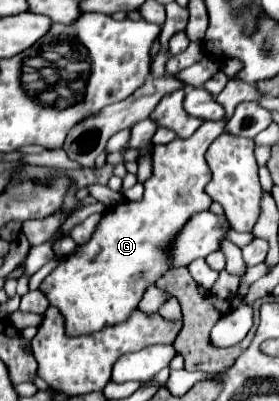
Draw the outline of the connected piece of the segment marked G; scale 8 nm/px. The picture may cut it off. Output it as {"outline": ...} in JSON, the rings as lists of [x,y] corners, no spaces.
{"outline":[[[203,123],[195,131],[195,135],[187,139],[177,137],[167,145],[157,145],[153,155],[153,175],[145,183],[147,189],[143,199],[137,203],[119,203],[115,207],[109,207],[97,223],[91,239],[83,245],[77,245],[77,249],[71,255],[63,257],[59,265],[45,277],[45,281],[41,283],[41,291],[49,299],[49,303],[61,311],[65,319],[65,333],[69,337],[97,333],[105,327],[127,321],[129,315],[137,309],[137,303],[141,301],[147,287],[155,285],[157,279],[171,269],[167,255],[175,237],[195,213],[207,211],[211,205],[211,199],[205,193],[205,185],[211,181],[211,169],[205,161],[205,151],[223,131],[225,123]]]}

